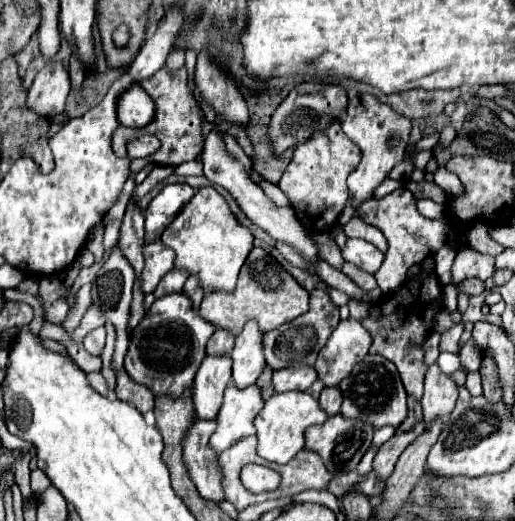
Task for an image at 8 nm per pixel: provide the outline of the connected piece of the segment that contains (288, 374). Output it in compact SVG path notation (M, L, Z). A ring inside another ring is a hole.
M288 366L274 372L274 388L276 392L290 390L308 390L318 378L314 366Z

